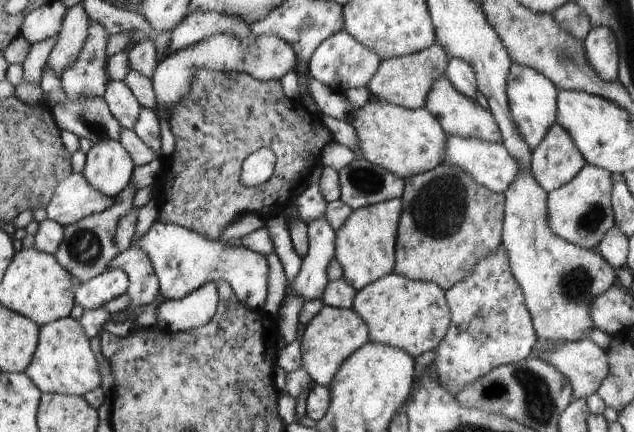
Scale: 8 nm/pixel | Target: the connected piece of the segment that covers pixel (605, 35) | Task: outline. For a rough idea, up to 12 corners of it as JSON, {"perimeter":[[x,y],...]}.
{"perimeter":[[591,27],[582,40],[589,64],[607,82],[618,80],[614,32]]}

